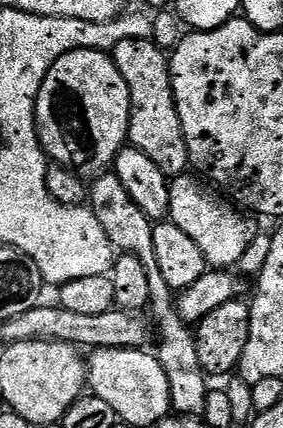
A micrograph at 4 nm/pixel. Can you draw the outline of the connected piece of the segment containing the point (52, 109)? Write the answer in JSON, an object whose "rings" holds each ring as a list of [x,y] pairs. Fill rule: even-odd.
{"rings":[[[85,46],[60,56],[60,60],[48,68],[48,76],[44,76],[44,84],[36,100],[36,120],[38,138],[50,162],[59,162],[64,168],[87,180],[107,173],[130,136],[130,93],[113,57],[105,49],[93,46]]]}

